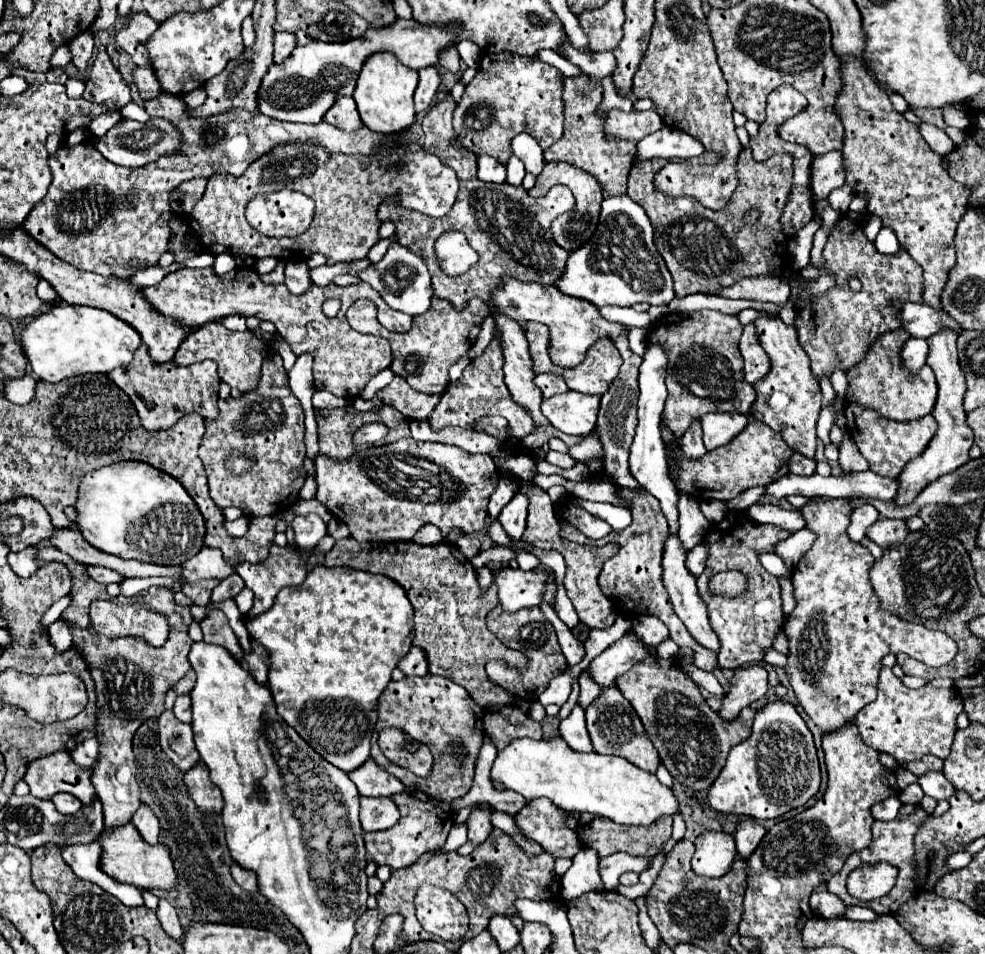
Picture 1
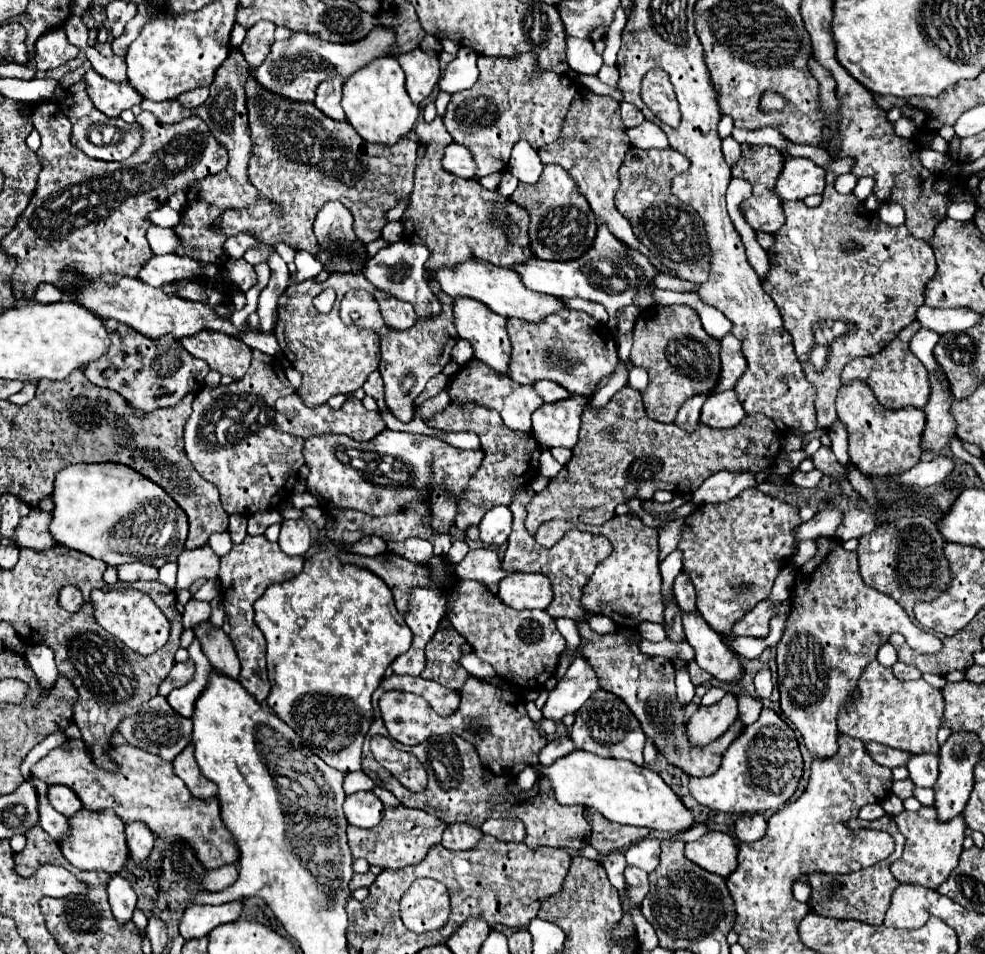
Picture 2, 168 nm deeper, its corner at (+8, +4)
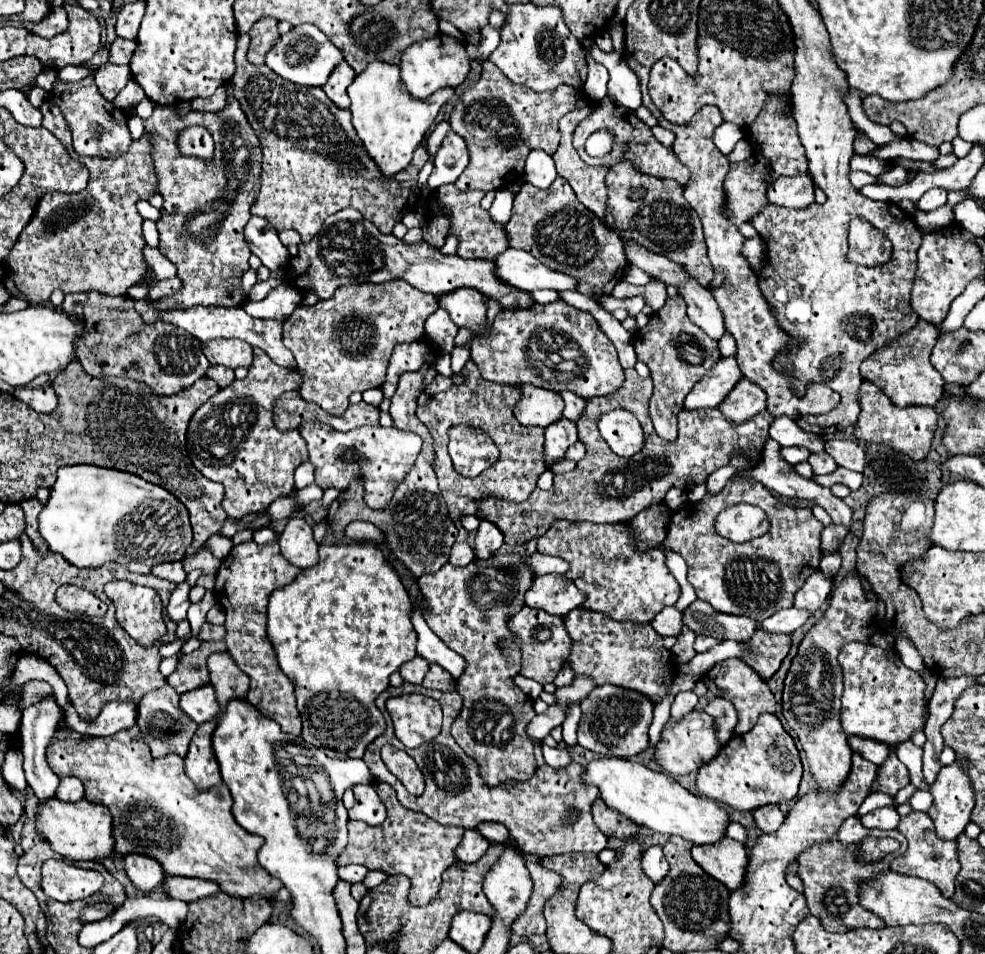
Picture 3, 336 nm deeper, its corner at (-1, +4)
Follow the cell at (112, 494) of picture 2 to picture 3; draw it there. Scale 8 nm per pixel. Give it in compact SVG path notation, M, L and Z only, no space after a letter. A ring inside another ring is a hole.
M68 465L58 469L58 481L50 489L50 499L40 513L40 535L46 539L50 551L66 555L66 561L76 567L98 567L108 561L124 565L136 561L152 567L166 561L180 561L192 545L188 509L172 493L134 473L96 465Z

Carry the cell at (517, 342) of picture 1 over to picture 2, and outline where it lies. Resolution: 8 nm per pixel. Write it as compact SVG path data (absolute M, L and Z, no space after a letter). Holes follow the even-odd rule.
M457 297L453 301L453 319L455 319L455 327L461 339L467 339L473 347L473 355L477 359L481 359L483 363L487 363L489 367L493 367L499 373L507 373L509 367L509 355L511 355L511 343L505 331L505 319L493 311L489 311L489 307L485 307L483 303L477 303L475 299L465 299L465 297Z

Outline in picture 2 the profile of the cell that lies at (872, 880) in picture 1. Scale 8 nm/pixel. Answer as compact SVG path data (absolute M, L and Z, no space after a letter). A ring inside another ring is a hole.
M921 807L917 813L903 811L895 815L895 823L899 831L905 835L905 851L903 857L897 859L891 865L891 873L899 883L919 883L929 889L937 889L945 879L951 875L951 871L959 863L959 855L963 851L963 837L967 831L967 825L963 817L955 817L947 823L937 821L937 811L933 807Z

